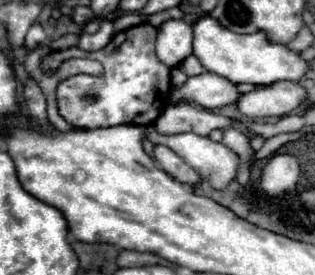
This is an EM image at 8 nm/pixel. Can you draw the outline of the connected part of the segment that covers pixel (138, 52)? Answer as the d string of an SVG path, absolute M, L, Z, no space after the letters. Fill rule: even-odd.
M144 22L114 34L110 44L98 52L68 48L44 56L40 68L48 76L54 76L60 64L68 58L94 58L104 66L102 76L78 74L58 84L56 102L58 102L60 116L76 128L100 128L100 126L116 126L116 124L144 124L144 126L154 124L160 112L164 112L164 108L170 104L170 68L164 66L154 54L156 32L158 30L154 26ZM86 92L96 92L98 100L94 102L84 100Z

